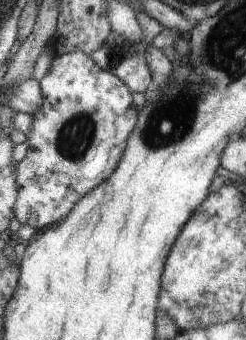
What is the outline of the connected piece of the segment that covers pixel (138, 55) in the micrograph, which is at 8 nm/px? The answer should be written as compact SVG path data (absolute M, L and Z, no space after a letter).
M112 31L91 57L102 70L111 71L120 78L132 92L144 94L152 84L146 61L147 43L151 43L147 37L144 42L128 42Z

